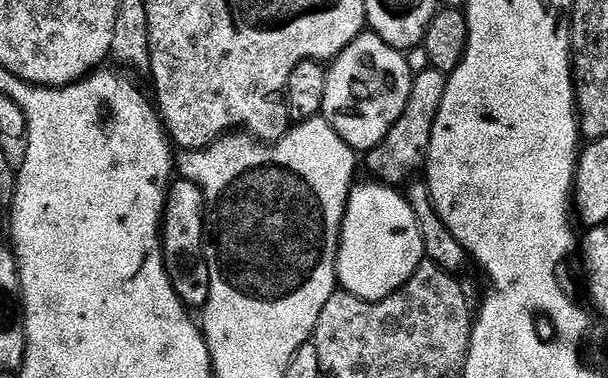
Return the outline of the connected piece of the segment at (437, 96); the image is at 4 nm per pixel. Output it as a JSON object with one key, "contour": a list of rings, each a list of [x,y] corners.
{"contour":[[[425,67],[422,73],[418,72],[413,78],[411,95],[403,115],[387,131],[387,135],[374,149],[364,154],[365,165],[374,173],[378,182],[390,187],[401,187],[414,176],[417,168],[426,164],[429,155],[429,144],[435,127],[435,119],[439,107],[443,103],[445,94],[446,74],[440,73],[438,69]]]}

